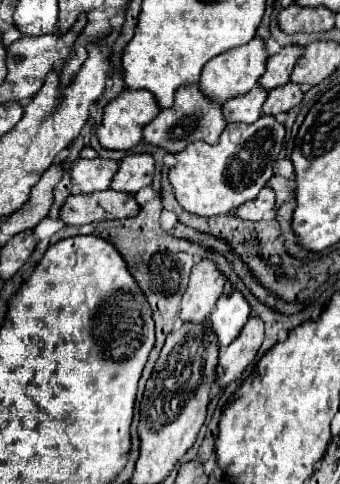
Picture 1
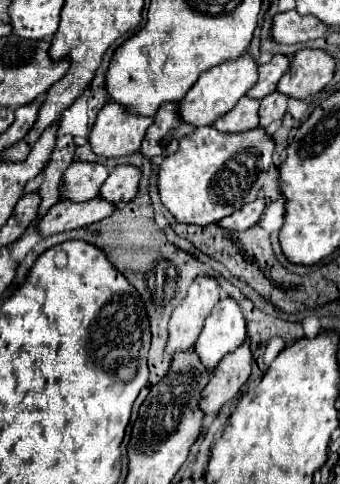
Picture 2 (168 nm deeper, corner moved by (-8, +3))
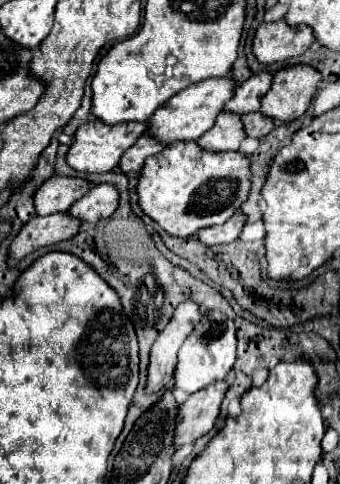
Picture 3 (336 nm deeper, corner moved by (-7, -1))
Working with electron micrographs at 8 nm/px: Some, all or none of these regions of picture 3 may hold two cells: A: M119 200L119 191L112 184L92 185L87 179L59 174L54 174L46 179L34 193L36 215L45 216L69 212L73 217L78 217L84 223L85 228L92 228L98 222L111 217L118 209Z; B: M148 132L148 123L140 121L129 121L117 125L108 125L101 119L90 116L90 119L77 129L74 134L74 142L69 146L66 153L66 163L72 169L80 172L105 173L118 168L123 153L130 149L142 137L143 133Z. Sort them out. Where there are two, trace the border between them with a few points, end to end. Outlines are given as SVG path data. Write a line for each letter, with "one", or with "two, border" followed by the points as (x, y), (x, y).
A: two, border (93, 185), (80, 198), (68, 211)
B: one

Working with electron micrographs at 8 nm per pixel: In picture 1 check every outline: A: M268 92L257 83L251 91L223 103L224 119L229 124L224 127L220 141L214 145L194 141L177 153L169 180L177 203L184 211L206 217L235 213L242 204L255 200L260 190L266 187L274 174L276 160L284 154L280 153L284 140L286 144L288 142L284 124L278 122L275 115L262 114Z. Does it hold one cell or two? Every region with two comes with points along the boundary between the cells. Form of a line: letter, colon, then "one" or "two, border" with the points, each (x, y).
A: two, border (261, 115), (249, 123), (244, 121), (229, 123)

